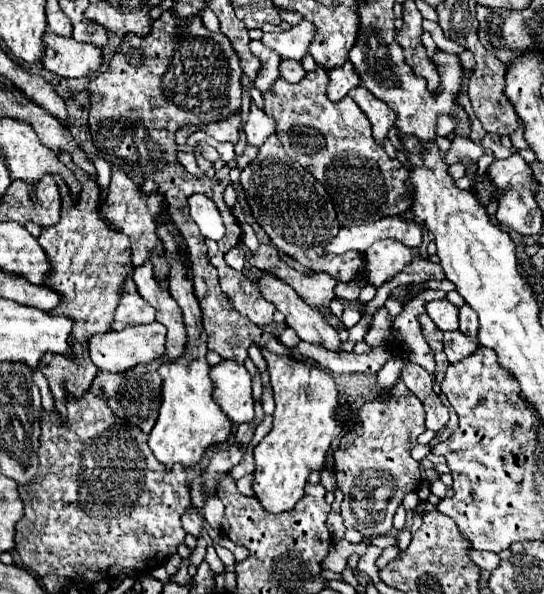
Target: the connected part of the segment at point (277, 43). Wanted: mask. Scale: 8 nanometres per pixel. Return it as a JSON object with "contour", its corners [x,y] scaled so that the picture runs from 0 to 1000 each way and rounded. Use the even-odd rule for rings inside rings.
{"contour":[[[555,34],[551,40],[537,44],[529,54],[485,57],[482,74],[511,88],[518,98],[551,101],[566,88],[566,77],[574,74],[577,57],[581,57],[581,44],[566,34]]]}

